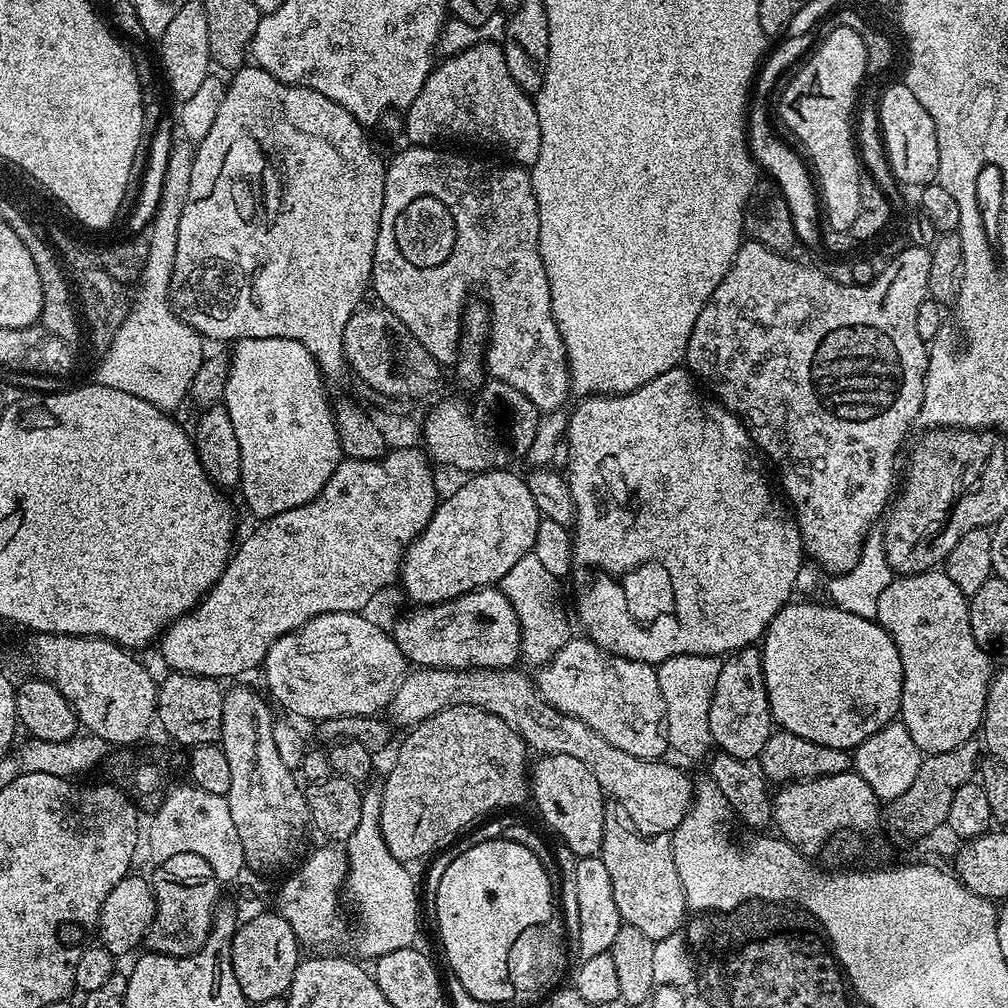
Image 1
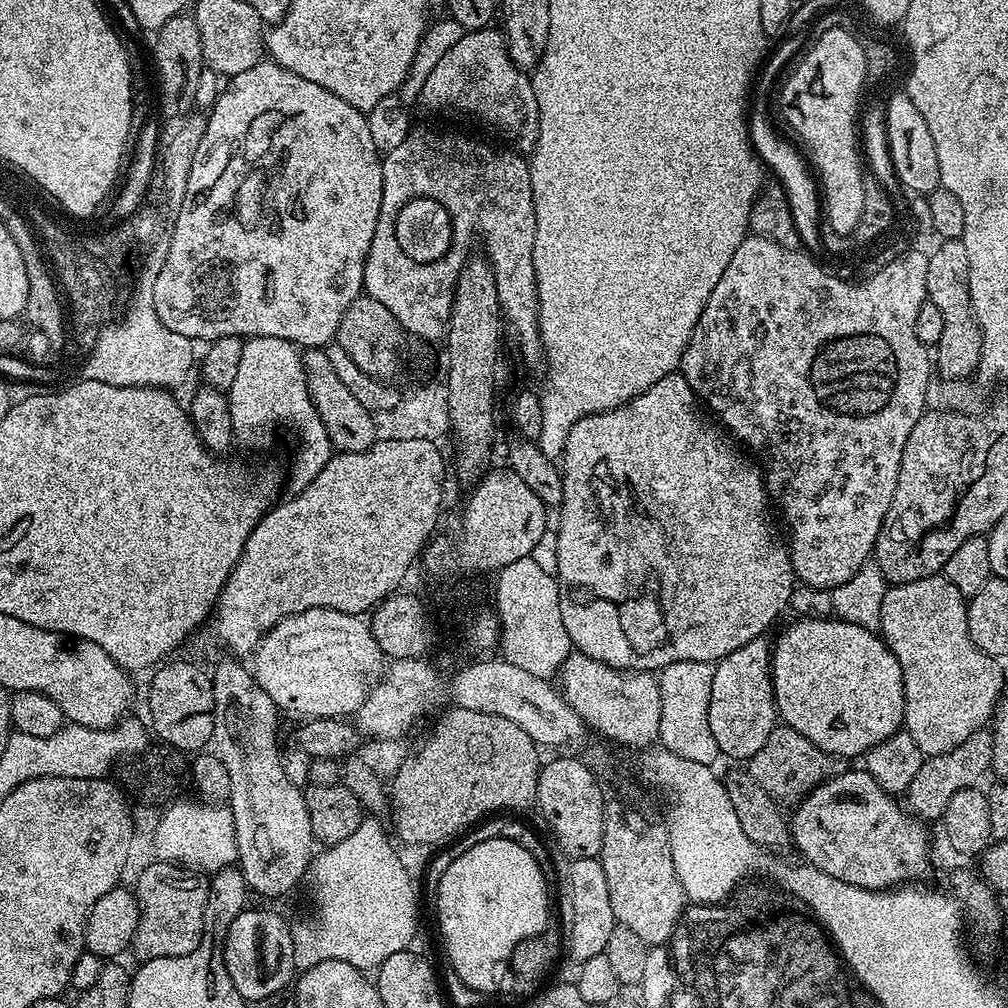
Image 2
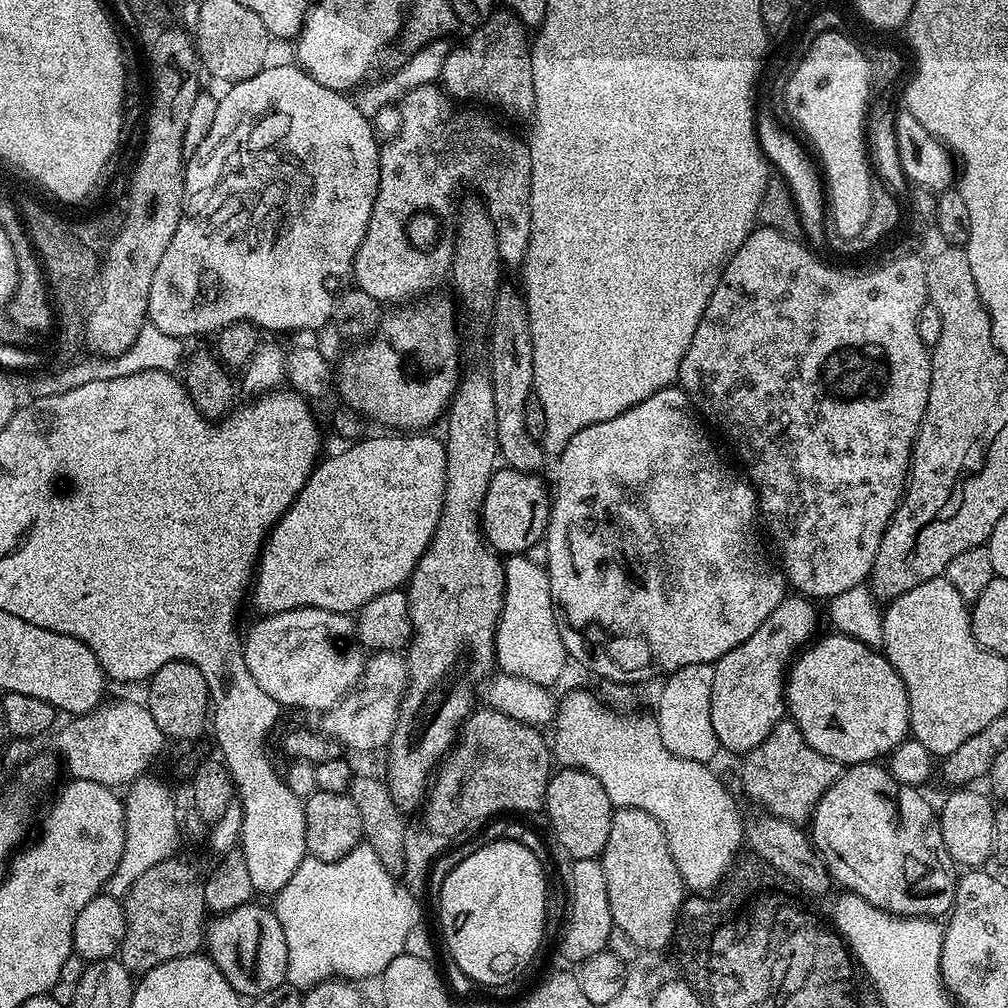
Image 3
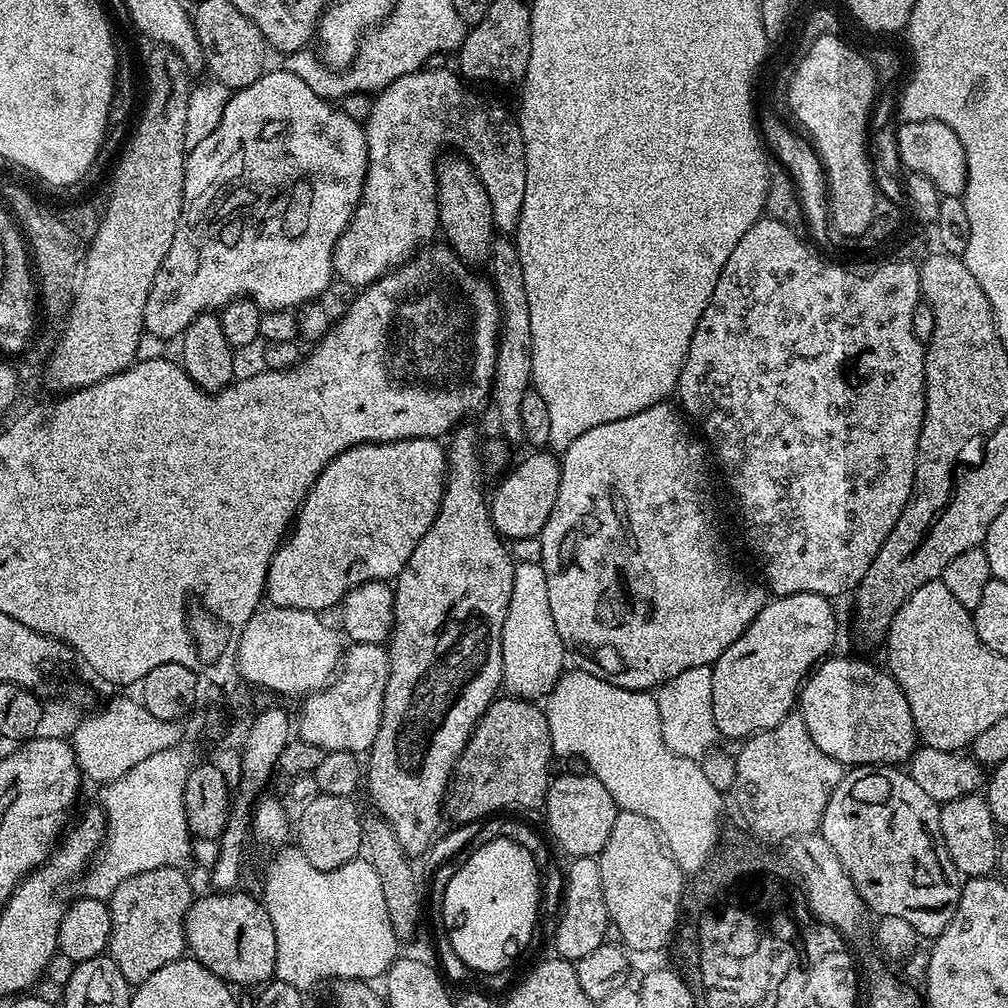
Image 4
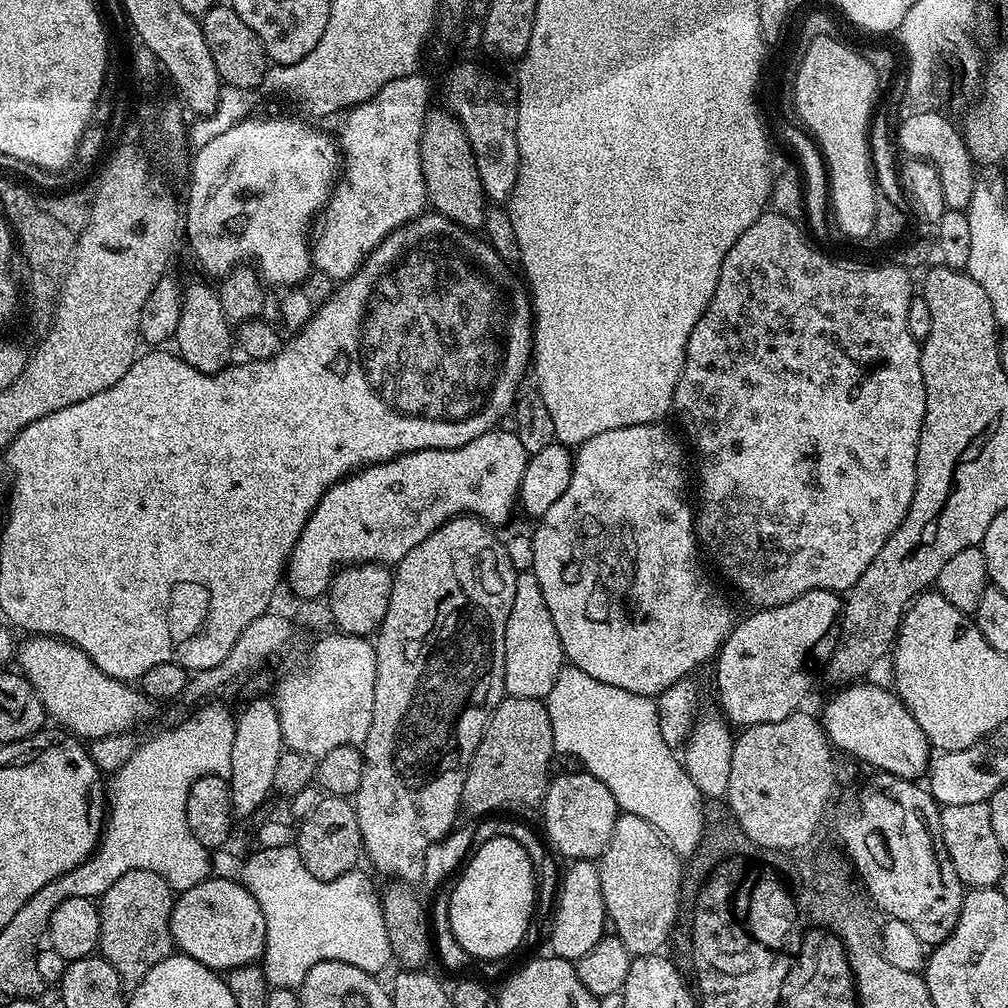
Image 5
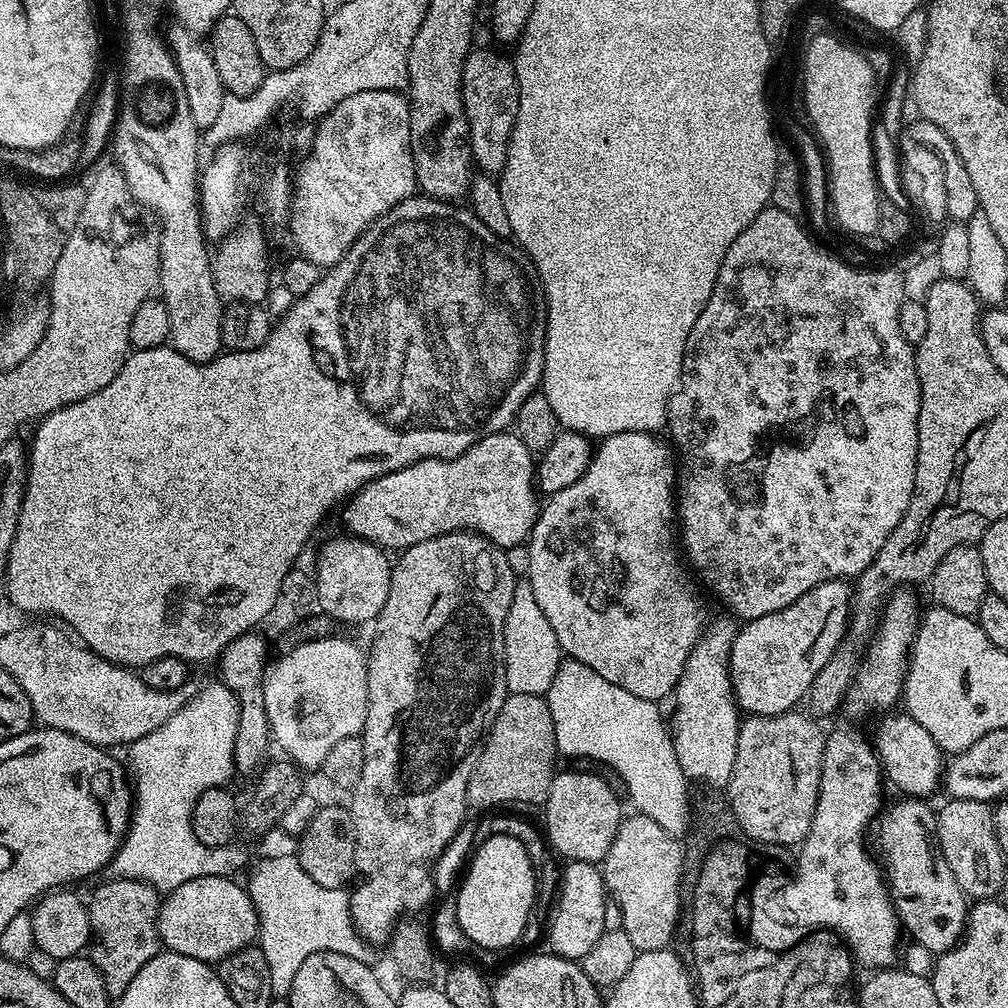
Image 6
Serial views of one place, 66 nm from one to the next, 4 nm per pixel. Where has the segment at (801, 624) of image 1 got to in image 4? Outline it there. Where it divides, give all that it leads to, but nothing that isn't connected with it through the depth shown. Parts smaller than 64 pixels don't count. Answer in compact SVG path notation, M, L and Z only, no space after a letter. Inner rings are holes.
M832 654L821 660L798 689L798 714L806 722L806 730L810 730L810 738L814 738L818 750L845 766L900 766L911 761L912 754L918 747L918 737L914 718L910 714L910 702L906 702L906 694L902 694L896 679L881 665L880 669L868 660L836 655Z

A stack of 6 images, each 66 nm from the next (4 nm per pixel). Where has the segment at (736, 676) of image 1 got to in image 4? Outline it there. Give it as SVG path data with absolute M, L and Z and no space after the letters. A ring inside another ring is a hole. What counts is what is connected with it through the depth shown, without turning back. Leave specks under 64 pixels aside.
M805 592L769 599L764 609L758 614L758 618L754 618L754 622L750 622L748 629L716 659L715 664L711 665L713 672L714 726L724 740L726 738L728 740L736 740L735 742L743 742L748 737L754 735L754 733L761 732L762 730L770 730L774 726L778 726L778 722L782 722L788 716L793 715L794 709L798 704L798 689L800 685L807 680L809 672L833 651L832 643L836 640L836 612L832 609L832 604L833 601L827 596L823 596L822 594L806 594Z

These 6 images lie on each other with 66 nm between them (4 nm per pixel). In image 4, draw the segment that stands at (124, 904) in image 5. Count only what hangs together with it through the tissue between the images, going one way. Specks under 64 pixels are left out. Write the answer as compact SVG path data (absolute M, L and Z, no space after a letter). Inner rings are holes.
M164 868L134 874L106 901L112 919L106 952L118 970L122 970L122 978L126 978L128 984L146 982L154 970L162 970L162 966L185 955L184 919L194 899L186 872L180 868Z

